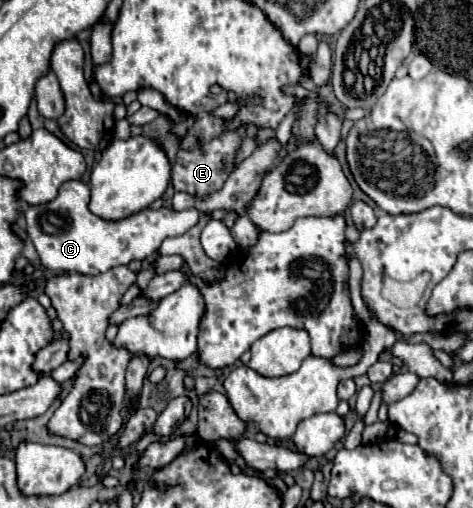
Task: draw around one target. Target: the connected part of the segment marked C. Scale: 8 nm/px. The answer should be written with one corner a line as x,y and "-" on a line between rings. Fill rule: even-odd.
68,180
60,186
58,196
52,202
26,208
26,234
34,242
44,268
52,272
96,276
132,260
148,260
158,254
158,248
166,238
184,234
198,220
196,208
184,212
172,208
144,208
122,220
104,220
90,212
88,202
90,186
82,180

